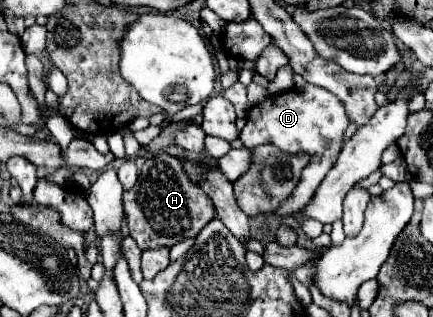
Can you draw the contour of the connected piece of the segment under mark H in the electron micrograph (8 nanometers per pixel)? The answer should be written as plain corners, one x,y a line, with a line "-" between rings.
165,151
149,155
141,163
137,185
129,191
123,191
123,207
129,235
135,239
139,249
171,247
181,239
197,237
215,215
213,203
209,201
207,193
189,179
183,169
183,161

